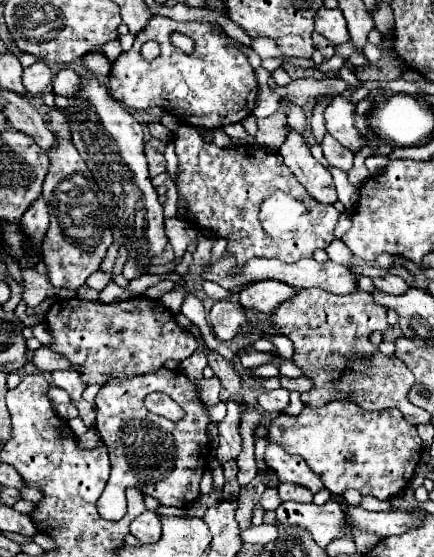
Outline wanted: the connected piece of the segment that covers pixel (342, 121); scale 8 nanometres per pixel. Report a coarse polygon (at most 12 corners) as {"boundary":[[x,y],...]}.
{"boundary":[[360,86],[350,98],[334,96],[324,110],[328,132],[352,154],[368,146],[354,110],[368,96]]}

